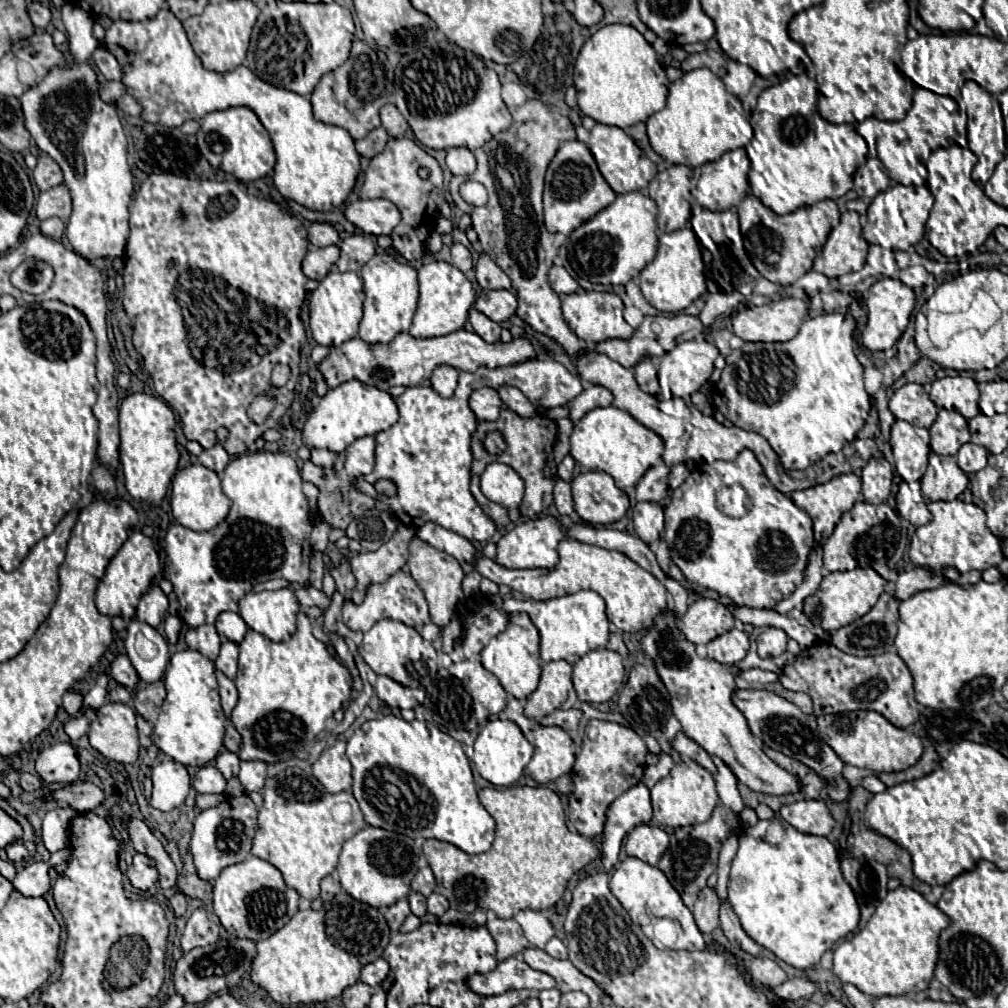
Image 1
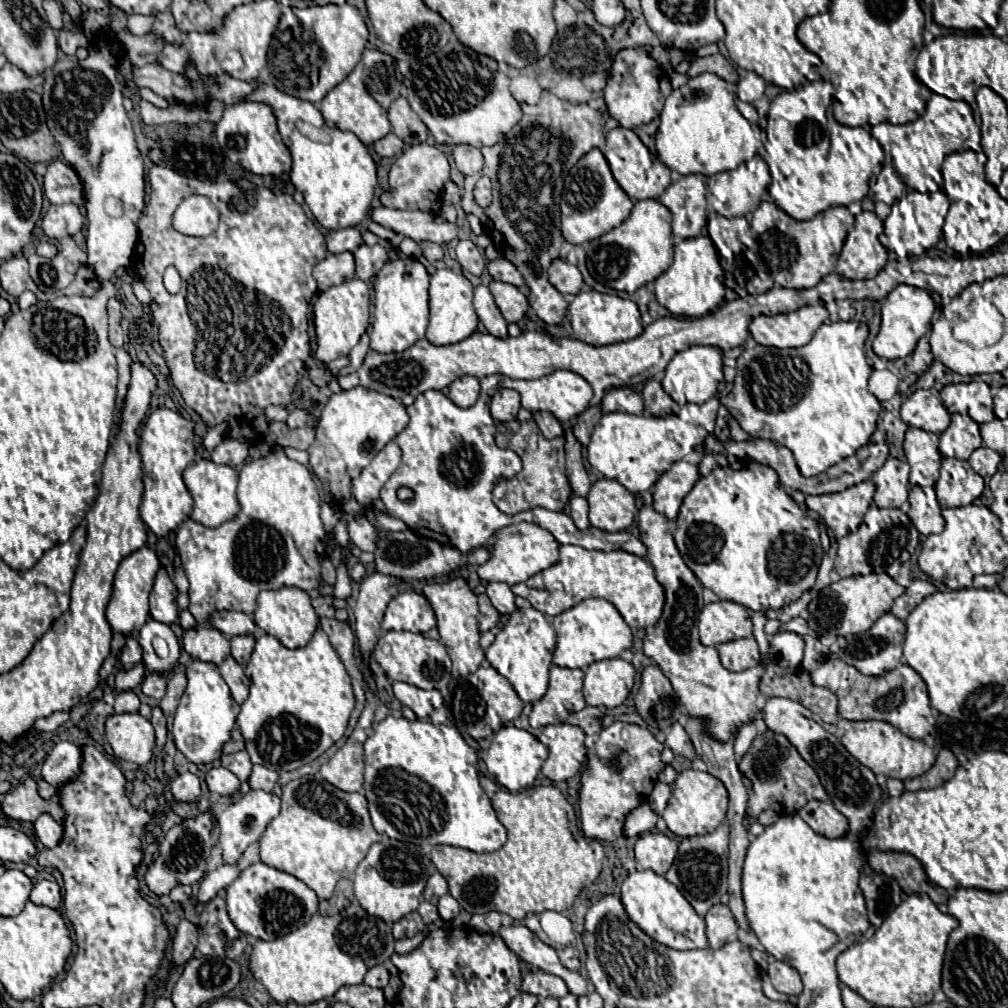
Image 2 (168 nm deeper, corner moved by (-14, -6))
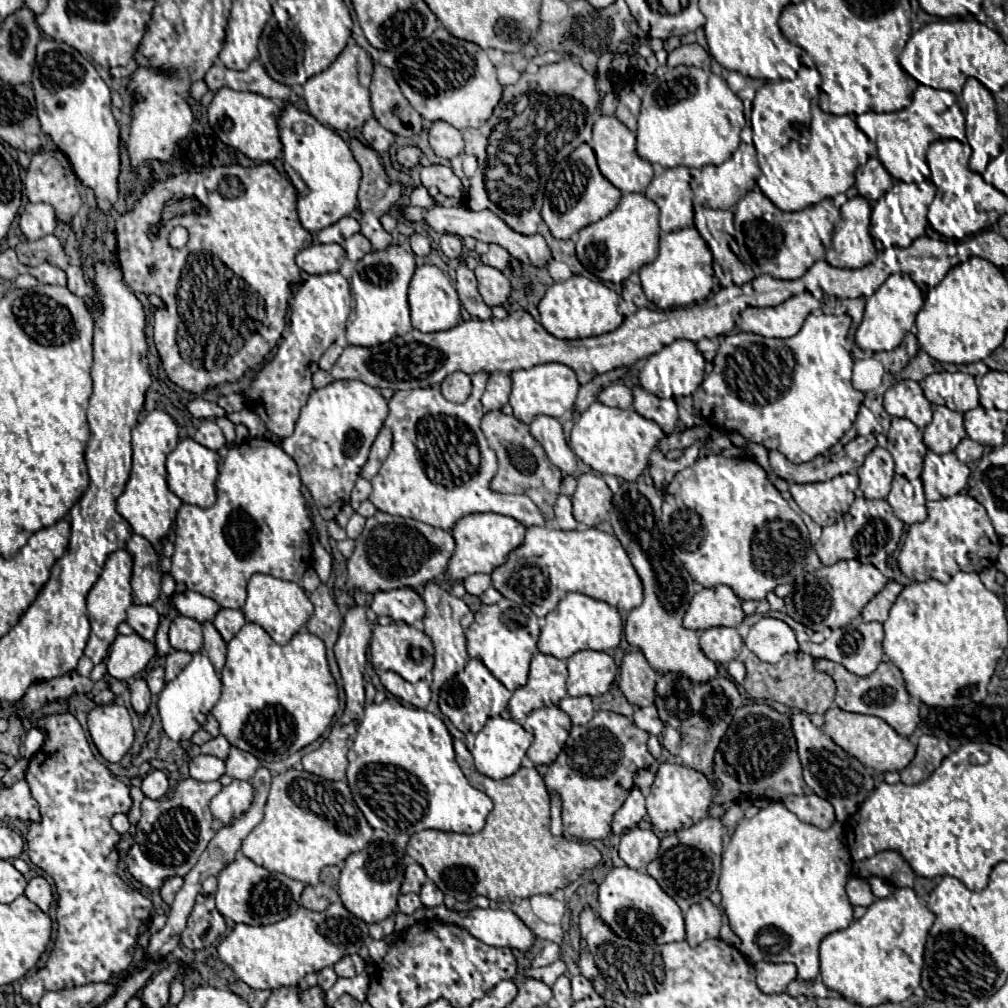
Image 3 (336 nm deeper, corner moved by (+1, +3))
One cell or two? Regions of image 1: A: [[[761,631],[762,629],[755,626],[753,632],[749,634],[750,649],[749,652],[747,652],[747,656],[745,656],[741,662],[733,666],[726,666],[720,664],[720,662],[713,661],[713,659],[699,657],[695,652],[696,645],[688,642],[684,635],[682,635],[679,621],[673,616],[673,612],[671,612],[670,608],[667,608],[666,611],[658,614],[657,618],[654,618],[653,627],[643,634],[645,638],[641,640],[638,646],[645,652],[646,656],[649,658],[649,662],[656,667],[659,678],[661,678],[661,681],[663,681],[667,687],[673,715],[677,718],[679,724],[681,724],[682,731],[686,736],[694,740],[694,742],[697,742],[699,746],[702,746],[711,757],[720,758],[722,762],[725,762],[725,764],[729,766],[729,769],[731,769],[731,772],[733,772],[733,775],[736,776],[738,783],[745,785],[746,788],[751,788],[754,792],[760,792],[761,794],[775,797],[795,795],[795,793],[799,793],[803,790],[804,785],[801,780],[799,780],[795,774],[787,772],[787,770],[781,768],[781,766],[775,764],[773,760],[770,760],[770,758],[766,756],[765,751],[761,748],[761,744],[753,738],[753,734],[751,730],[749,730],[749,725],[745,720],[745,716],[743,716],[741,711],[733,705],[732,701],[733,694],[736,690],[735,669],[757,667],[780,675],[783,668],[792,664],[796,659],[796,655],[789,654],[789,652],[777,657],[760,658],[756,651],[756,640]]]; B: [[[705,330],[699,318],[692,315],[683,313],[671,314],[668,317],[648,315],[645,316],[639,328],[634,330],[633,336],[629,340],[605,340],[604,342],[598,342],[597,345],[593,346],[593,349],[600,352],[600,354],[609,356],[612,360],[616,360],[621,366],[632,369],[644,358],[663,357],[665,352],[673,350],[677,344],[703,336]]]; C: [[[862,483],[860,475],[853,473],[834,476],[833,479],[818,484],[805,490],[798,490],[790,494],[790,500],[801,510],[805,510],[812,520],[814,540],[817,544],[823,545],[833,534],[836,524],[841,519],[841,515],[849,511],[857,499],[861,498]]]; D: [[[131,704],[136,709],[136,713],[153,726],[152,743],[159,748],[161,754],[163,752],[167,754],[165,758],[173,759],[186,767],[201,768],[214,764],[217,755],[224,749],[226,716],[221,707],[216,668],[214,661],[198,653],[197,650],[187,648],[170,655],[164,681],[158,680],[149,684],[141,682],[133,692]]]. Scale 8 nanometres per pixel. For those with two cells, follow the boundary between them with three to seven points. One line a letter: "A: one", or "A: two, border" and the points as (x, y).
A: one
B: one
C: one
D: two, border (164, 681), (165, 696), (153, 726)

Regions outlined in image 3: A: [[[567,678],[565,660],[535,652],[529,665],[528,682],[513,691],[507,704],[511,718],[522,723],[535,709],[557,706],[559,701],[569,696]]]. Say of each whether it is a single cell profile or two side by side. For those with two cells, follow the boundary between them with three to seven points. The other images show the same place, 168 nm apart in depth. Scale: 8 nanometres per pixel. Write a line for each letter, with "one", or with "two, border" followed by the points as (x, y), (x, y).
A: one

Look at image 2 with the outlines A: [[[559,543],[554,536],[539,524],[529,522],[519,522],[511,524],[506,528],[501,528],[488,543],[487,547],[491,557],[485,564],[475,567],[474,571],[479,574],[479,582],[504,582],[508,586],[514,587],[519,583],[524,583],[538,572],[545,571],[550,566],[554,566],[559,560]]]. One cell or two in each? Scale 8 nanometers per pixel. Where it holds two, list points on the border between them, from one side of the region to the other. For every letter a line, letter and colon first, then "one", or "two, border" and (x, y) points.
A: one

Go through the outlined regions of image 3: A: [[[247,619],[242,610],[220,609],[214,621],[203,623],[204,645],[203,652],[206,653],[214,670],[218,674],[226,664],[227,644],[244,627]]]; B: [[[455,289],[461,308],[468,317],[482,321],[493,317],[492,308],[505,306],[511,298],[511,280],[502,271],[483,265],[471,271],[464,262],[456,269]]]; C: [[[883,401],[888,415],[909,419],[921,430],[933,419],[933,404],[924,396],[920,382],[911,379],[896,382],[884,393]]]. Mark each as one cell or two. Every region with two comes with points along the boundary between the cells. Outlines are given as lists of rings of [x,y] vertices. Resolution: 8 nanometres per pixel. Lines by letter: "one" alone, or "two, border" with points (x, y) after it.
A: two, border (211, 622), (219, 635), (227, 643)
B: two, border (475, 271), (474, 275), (478, 292), (491, 308)
C: one

